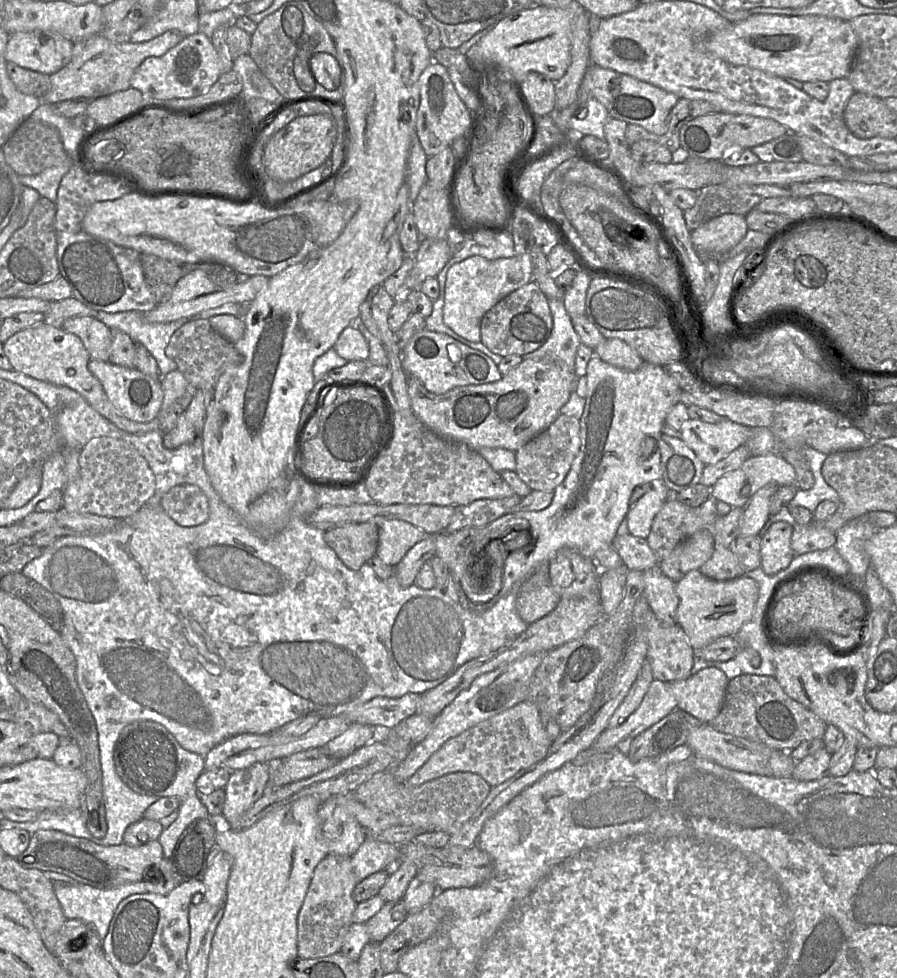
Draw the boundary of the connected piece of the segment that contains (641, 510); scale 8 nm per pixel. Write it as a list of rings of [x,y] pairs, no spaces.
[[[663,479],[652,481],[647,492],[629,508],[625,519],[629,534],[646,540],[656,514],[667,499],[669,490]]]

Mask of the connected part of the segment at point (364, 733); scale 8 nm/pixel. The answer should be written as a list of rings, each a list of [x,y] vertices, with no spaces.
[[[354,723],[345,732],[330,740],[322,750],[329,756],[341,759],[373,741],[375,727]]]

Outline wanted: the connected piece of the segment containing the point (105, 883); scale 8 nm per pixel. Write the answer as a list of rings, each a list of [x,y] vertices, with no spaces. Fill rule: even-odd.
[[[39,830],[31,835],[27,849],[16,860],[26,868],[61,873],[78,883],[108,889],[149,878],[150,868],[157,864],[163,855],[159,841],[136,847],[125,843],[104,846],[57,830]]]

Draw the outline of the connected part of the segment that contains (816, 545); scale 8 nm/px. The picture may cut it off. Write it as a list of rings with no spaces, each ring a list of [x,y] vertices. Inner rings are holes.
[[[813,521],[809,524],[793,525],[791,549],[794,556],[835,547],[836,535],[824,523]]]

